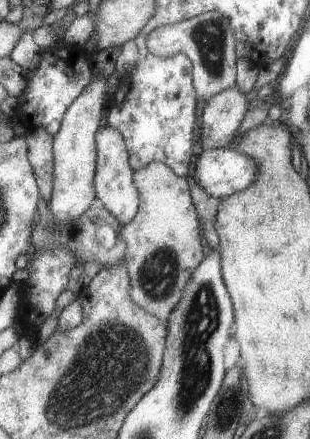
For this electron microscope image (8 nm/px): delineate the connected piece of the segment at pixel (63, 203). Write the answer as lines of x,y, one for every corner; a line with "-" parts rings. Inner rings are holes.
92,76
88,85
71,106
67,108
66,114
62,118
62,126
52,139
52,197
47,203
47,209
52,213
54,219
54,229
62,227
64,223
70,223
72,219
79,217
90,208
90,203
94,201
94,187
92,187
92,177
94,174
94,131
98,130
100,123
100,111
106,106
106,78
96,78

